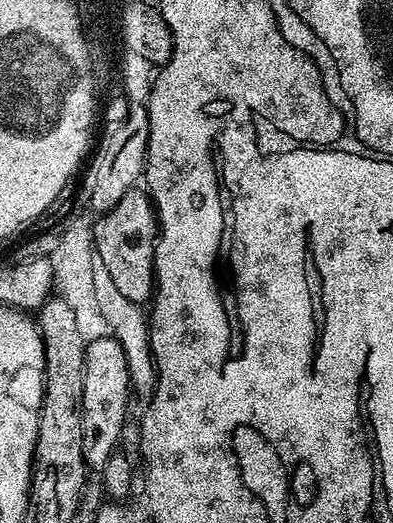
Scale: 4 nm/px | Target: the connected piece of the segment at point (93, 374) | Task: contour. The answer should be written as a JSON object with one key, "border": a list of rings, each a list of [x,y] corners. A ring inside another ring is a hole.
{"border":[[[112,335],[87,342],[86,387],[82,387],[82,447],[84,462],[92,471],[103,470],[121,444],[128,417],[128,395],[132,389],[123,347]]]}

